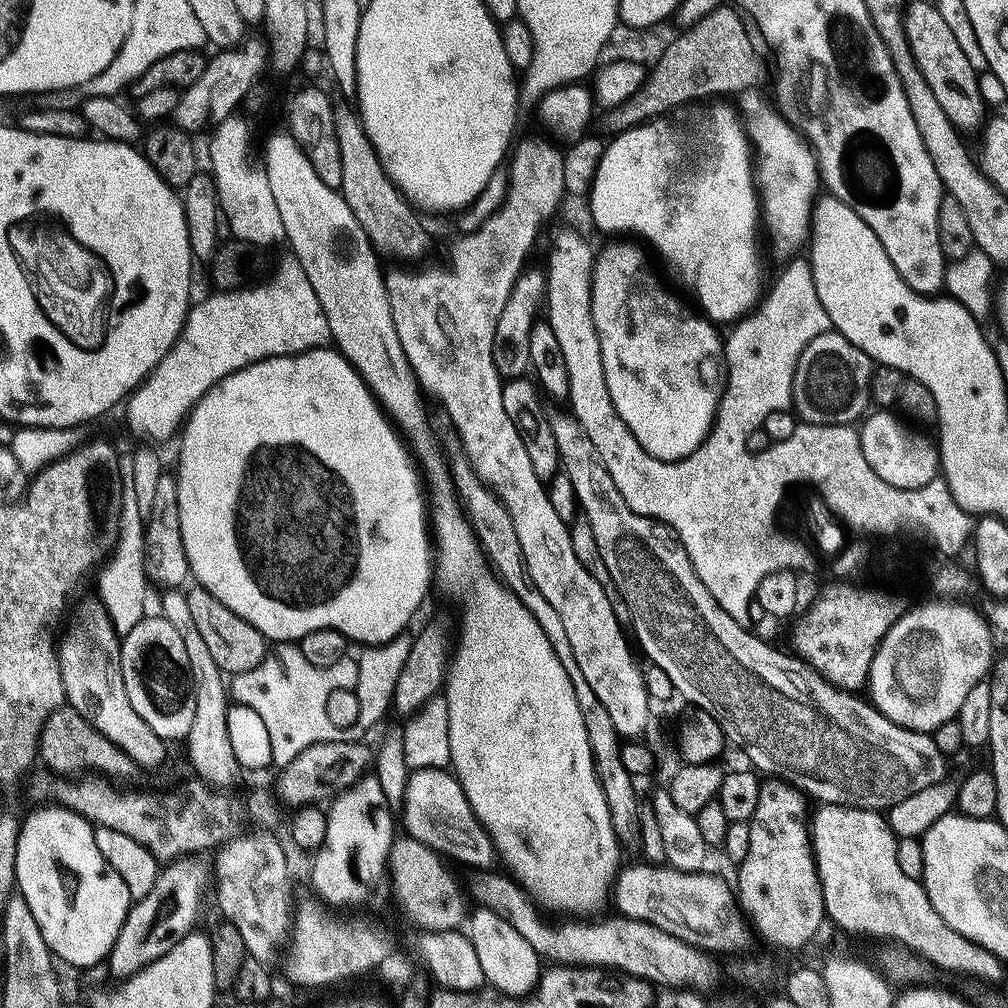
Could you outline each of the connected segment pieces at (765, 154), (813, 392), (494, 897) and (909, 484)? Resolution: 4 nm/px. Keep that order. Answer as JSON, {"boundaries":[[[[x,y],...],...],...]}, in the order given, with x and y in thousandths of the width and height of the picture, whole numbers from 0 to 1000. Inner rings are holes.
{"boundaries":[[[[750,95],[747,99],[739,101],[738,107],[736,106],[736,115],[740,120],[742,138],[748,148],[748,159],[752,164],[752,189],[756,195],[757,221],[760,223],[761,229],[762,226],[766,229],[766,238],[770,241],[771,248],[776,253],[785,255],[790,252],[785,252],[785,250],[792,249],[797,242],[799,245],[800,239],[803,237],[806,211],[815,190],[815,176],[813,174],[812,156],[806,144],[802,142],[795,132],[793,135],[782,124],[785,122],[767,104],[766,107],[756,96]]],[[[826,327],[808,335],[800,343],[796,355],[790,360],[788,369],[788,383],[786,384],[786,399],[788,409],[800,421],[836,421],[838,423],[848,422],[854,416],[853,404],[863,397],[865,388],[865,374],[867,372],[867,358],[851,343],[847,343],[840,335]]],[[[471,864],[463,879],[465,890],[479,904],[484,904],[506,915],[510,922],[525,935],[531,944],[541,953],[554,958],[580,959],[604,962],[634,970],[657,980],[680,982],[688,979],[689,972],[683,969],[684,949],[691,939],[677,933],[660,920],[609,909],[607,913],[582,915],[565,913],[548,918],[542,912],[525,887],[505,868],[492,867],[493,864]],[[540,911],[540,912],[539,912]]],[[[881,407],[866,408],[861,418],[856,418],[857,425],[852,426],[855,438],[855,450],[859,450],[859,458],[863,458],[863,466],[879,478],[882,485],[904,490],[920,485],[934,471],[933,450],[928,439],[925,440],[908,424],[902,423],[892,412]]]]}

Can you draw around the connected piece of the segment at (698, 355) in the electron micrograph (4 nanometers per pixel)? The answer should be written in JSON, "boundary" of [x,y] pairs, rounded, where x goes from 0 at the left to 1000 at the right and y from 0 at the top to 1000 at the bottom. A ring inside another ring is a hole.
{"boundary":[[[611,240],[608,246],[603,246],[598,251],[594,251],[591,259],[591,269],[587,276],[587,314],[591,330],[595,332],[595,342],[597,343],[597,357],[599,359],[599,374],[601,383],[605,387],[605,395],[609,399],[611,409],[621,419],[621,423],[633,435],[633,438],[649,454],[670,458],[679,456],[683,452],[688,452],[695,444],[705,431],[710,419],[710,414],[714,406],[714,395],[720,384],[720,358],[718,356],[718,346],[720,344],[719,334],[714,334],[715,326],[707,321],[701,313],[693,309],[682,306],[673,295],[667,290],[662,290],[655,283],[655,278],[647,270],[642,270],[643,258],[639,255],[638,245],[630,246],[627,240]]]}

